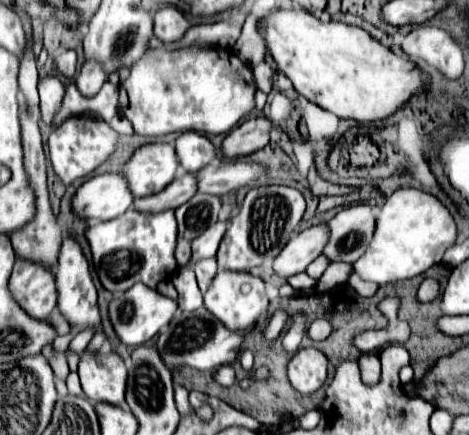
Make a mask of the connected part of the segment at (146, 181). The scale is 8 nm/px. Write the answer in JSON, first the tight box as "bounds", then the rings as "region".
{"bounds":[121,144,179,198],"region":[[[145,144],[135,150],[121,174],[127,176],[135,198],[145,198],[161,192],[175,180],[179,158],[171,144]]]}

